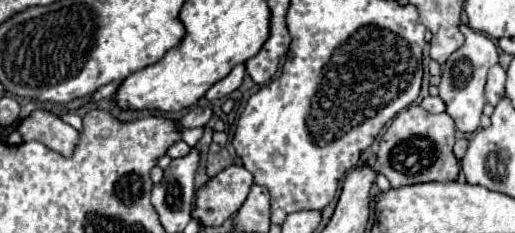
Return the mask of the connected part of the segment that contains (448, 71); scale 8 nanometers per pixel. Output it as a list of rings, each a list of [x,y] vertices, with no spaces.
[[[461,25],[461,33],[465,37],[465,43],[461,49],[457,49],[443,65],[441,65],[441,83],[439,83],[439,97],[445,103],[445,113],[453,117],[457,131],[463,135],[471,135],[479,129],[479,119],[485,105],[485,77],[489,67],[493,67],[499,59],[497,45],[483,33],[473,31],[469,25]]]

